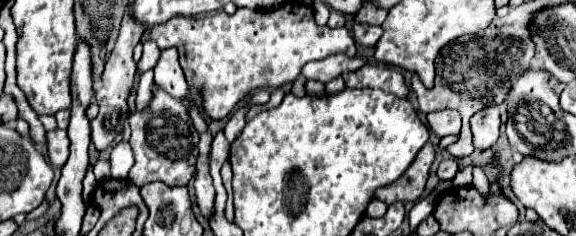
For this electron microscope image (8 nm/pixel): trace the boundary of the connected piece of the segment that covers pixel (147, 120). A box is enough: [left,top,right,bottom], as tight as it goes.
[129,83,199,187]

